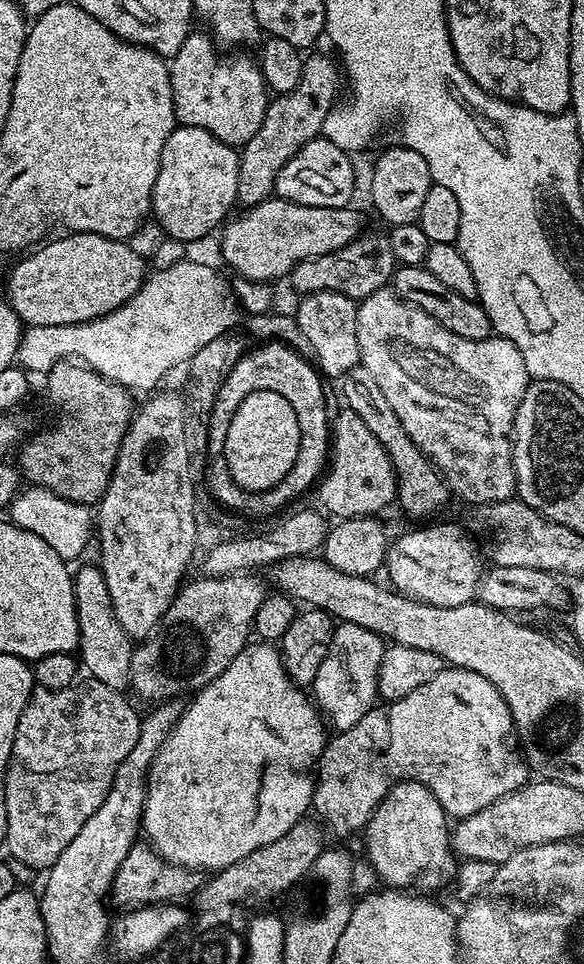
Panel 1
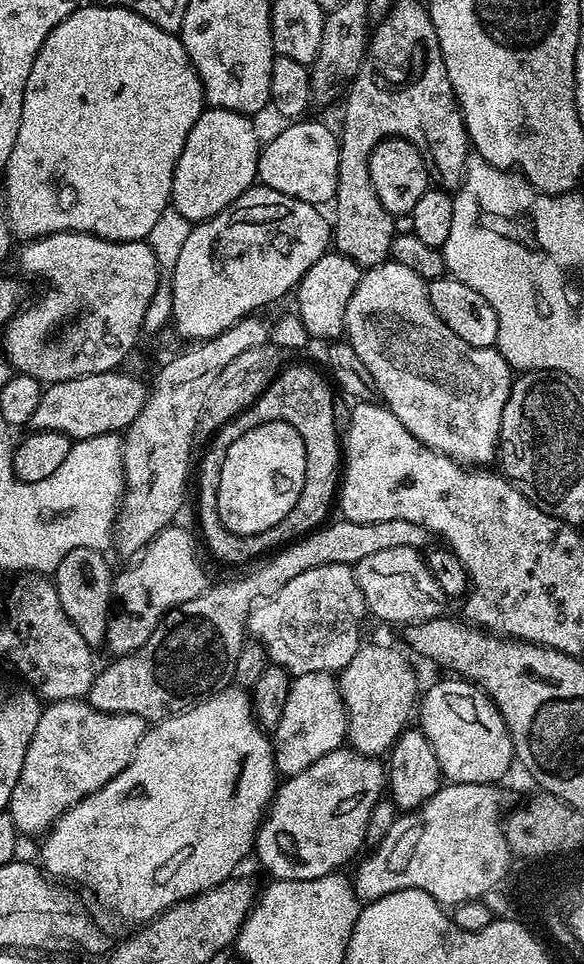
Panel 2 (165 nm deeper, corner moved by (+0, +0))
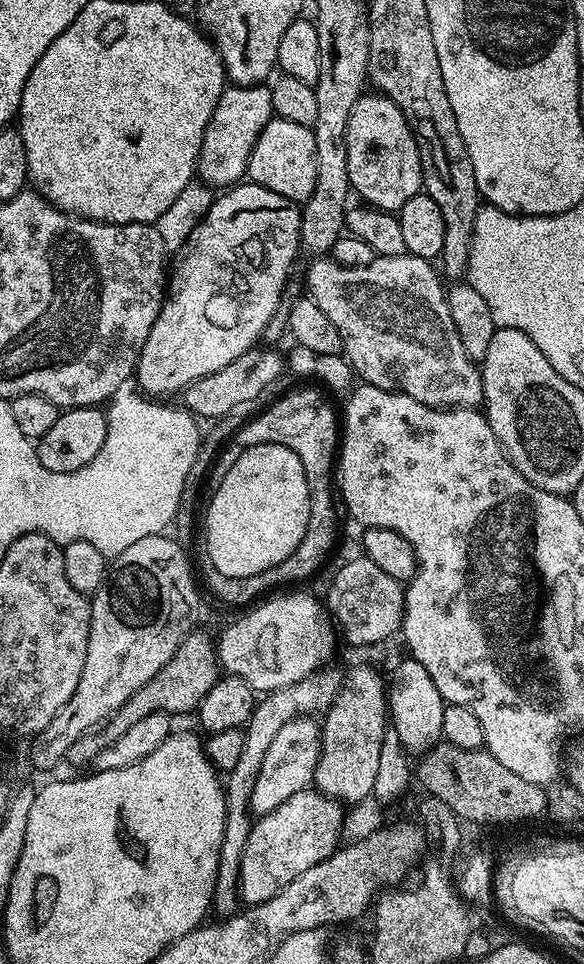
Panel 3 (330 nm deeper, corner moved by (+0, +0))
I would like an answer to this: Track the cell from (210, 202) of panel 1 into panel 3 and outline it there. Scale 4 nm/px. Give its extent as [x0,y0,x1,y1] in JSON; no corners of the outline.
[194,83,273,190]

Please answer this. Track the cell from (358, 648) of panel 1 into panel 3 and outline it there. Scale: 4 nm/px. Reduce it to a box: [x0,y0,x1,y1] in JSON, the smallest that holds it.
[252,718,322,817]

